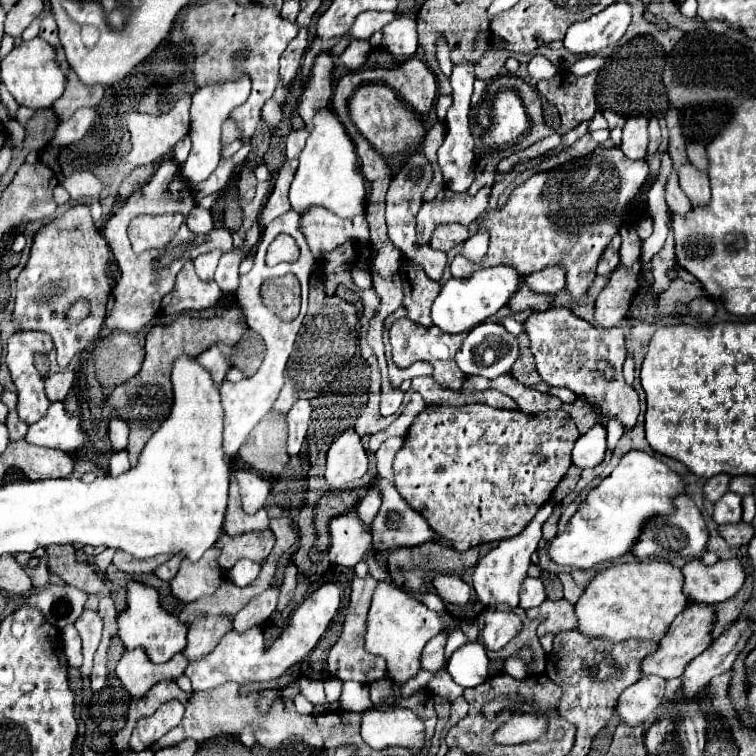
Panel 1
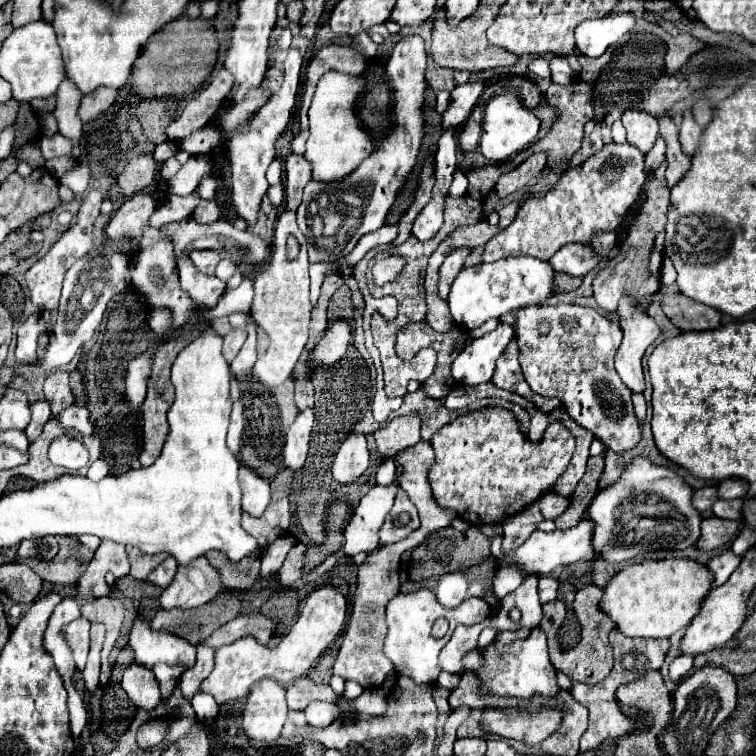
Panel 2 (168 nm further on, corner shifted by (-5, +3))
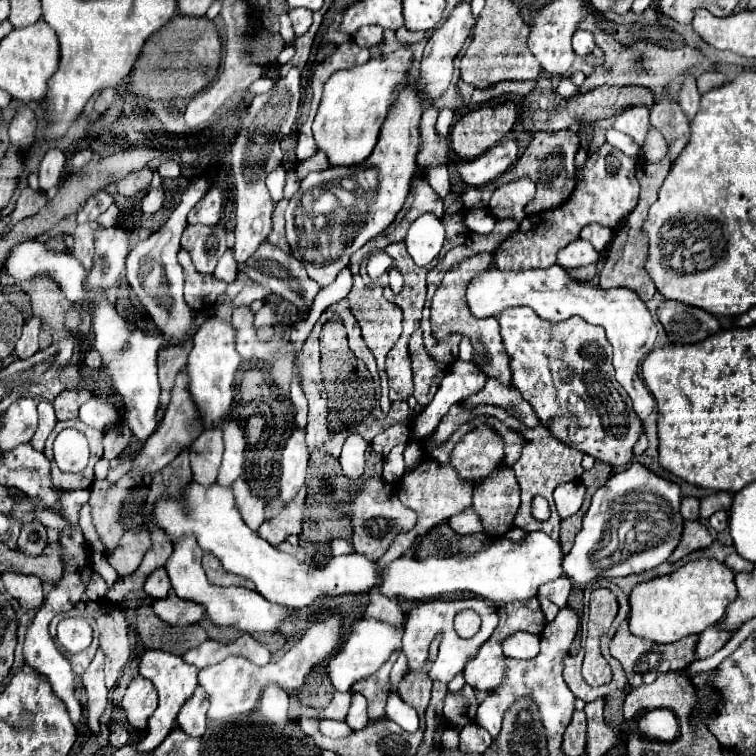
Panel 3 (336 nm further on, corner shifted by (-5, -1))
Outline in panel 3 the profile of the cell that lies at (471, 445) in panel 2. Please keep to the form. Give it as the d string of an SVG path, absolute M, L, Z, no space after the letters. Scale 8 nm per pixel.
M480 425L468 433L452 451L452 465L470 483L490 475L502 461L502 439L492 429Z

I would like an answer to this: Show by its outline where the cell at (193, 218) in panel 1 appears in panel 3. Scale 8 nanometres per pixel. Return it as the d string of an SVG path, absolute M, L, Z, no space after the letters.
M212 187L206 195L206 199L202 199L202 203L198 203L198 207L194 207L194 211L190 211L188 215L188 223L196 225L216 225L220 219L220 209L222 209L222 193L218 187Z

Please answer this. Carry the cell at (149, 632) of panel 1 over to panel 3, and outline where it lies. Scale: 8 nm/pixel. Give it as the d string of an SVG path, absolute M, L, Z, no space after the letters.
M146 651L140 659L140 675L150 679L160 695L158 709L154 711L154 715L148 721L148 731L136 745L136 753L152 753L168 737L168 733L176 727L178 711L182 709L186 699L190 699L194 689L198 687L198 679L196 679L198 669L192 665L186 665L182 661L182 657L178 657L178 655L170 655L166 651Z

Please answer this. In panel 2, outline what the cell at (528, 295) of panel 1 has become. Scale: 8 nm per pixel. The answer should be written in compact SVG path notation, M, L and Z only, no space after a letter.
M556 273L556 277L554 277L556 293L574 291L578 285L580 285L580 277L570 277L570 275L564 275L564 273Z

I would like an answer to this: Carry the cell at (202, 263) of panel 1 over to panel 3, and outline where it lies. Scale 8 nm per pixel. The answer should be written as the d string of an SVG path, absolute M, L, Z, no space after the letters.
M188 225L182 235L182 247L190 253L200 273L212 273L218 259L228 249L226 231L218 225Z

